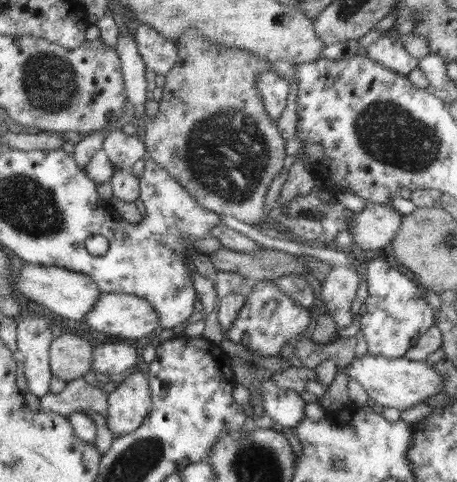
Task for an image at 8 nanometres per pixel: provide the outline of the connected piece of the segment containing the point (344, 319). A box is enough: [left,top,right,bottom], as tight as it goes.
[317,266,361,328]

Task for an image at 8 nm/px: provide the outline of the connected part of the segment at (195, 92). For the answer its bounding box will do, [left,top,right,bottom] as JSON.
[143,29,294,225]

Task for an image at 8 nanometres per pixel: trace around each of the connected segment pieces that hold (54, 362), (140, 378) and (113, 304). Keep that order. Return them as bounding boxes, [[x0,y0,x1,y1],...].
[[50,333,97,382],[106,372,152,437],[82,293,160,338]]

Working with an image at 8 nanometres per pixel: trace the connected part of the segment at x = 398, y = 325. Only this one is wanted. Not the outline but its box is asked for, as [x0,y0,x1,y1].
[359,259,435,358]

